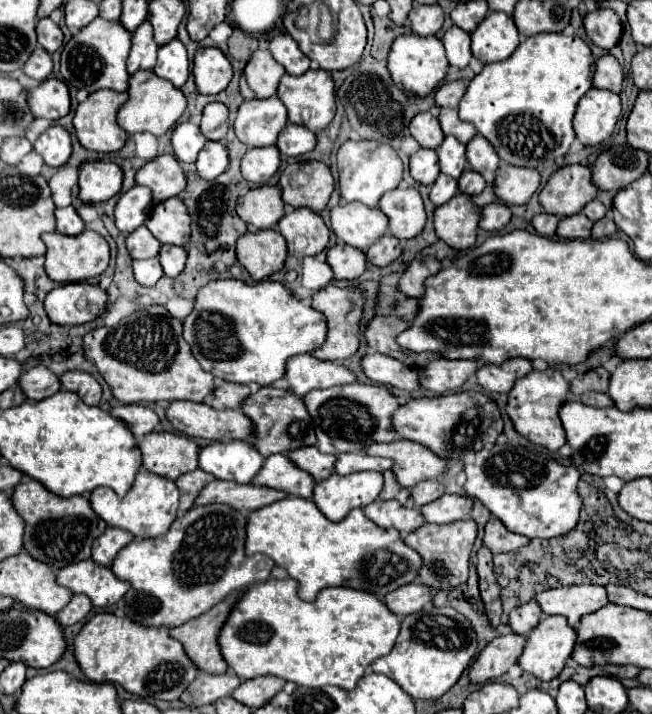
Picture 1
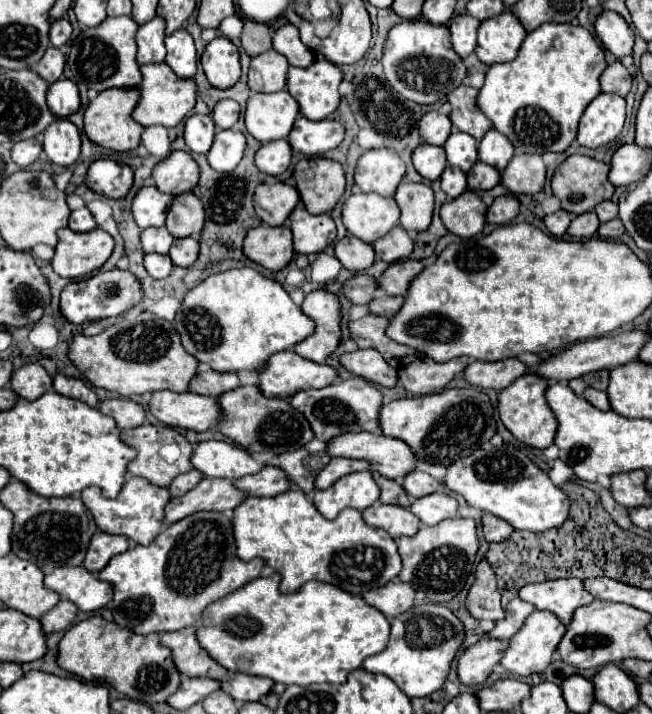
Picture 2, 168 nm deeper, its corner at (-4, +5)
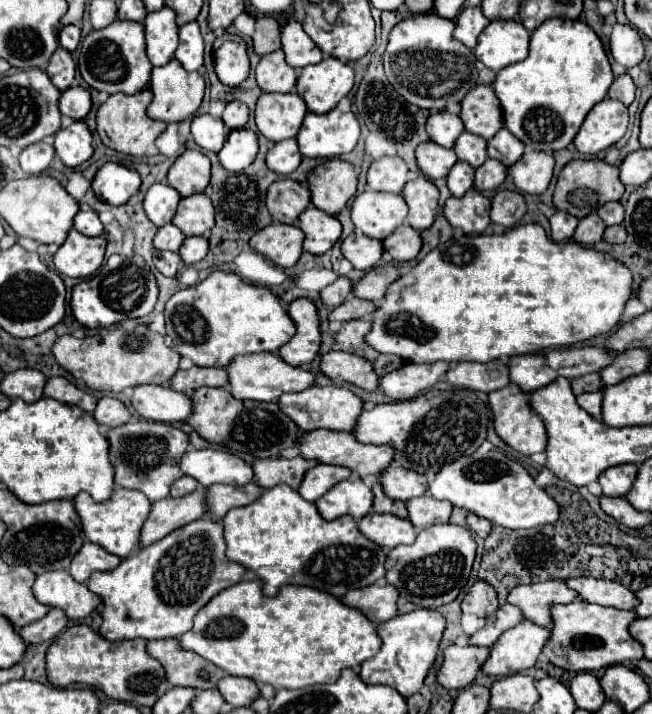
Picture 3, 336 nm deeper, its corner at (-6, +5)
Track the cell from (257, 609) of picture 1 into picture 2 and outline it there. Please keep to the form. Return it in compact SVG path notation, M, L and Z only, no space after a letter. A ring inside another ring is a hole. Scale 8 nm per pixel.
M272 574L268 578L256 578L246 586L234 590L232 594L212 602L202 614L202 626L198 626L196 636L202 648L226 670L250 676L266 676L274 682L282 682L286 686L298 684L308 686L316 682L346 682L352 670L358 670L364 658L374 656L386 648L390 638L390 622L388 618L374 610L362 596L350 594L346 590L338 590L338 586L330 586L328 582L306 582L296 594L280 592L282 576Z

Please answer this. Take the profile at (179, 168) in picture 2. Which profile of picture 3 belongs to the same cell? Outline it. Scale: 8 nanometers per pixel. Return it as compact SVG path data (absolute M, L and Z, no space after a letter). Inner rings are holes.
M186 150L176 158L168 172L168 184L180 192L180 196L192 196L204 192L210 182L210 160L198 150Z

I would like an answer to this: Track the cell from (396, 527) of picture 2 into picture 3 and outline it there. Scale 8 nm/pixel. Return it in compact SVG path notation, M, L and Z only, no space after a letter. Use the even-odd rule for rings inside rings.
M370 512L358 522L358 528L366 538L376 542L386 552L400 544L412 544L416 538L414 526L408 520L396 518L392 514Z

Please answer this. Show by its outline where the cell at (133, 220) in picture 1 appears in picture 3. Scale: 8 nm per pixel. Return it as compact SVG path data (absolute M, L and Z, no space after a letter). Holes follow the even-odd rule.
M160 182L160 184L154 184L146 192L144 210L146 210L146 216L150 218L150 222L154 222L156 226L164 226L164 224L172 222L178 202L180 202L180 194L172 186Z

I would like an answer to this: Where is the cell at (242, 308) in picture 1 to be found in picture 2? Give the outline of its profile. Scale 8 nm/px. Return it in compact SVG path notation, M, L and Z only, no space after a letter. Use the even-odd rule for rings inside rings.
M254 268L218 272L192 288L174 320L186 352L216 372L260 372L272 354L290 350L314 334L314 320L302 314L284 286Z

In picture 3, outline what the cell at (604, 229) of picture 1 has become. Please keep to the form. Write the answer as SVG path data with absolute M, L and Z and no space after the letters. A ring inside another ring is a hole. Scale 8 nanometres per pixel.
M610 226L604 232L604 240L610 244L622 244L626 240L626 230L624 226Z

